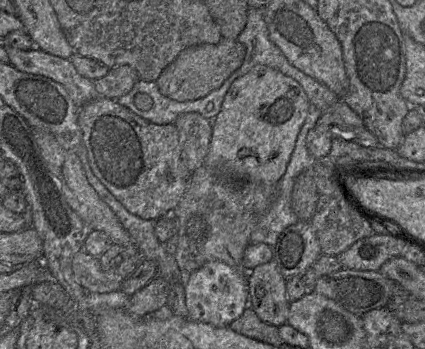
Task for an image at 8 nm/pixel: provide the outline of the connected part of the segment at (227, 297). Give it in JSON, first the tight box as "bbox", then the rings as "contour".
{"bbox":[184,261,249,327],"contour":[[[220,261],[207,262],[184,277],[185,304],[188,318],[216,327],[228,326],[249,306],[247,273]]]}

